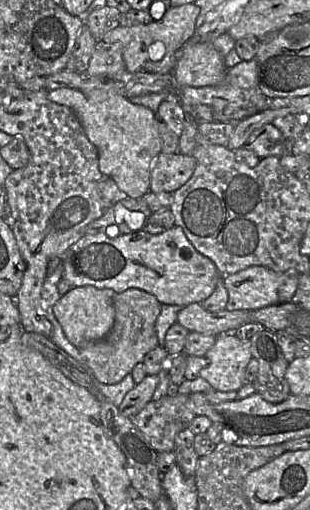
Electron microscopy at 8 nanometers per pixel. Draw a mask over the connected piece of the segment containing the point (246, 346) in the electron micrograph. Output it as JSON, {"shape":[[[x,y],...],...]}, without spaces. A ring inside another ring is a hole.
{"shape":[[[232,333],[215,336],[213,346],[206,352],[208,365],[199,372],[215,391],[238,391],[248,383],[245,371],[253,358],[249,340],[239,340]]]}

